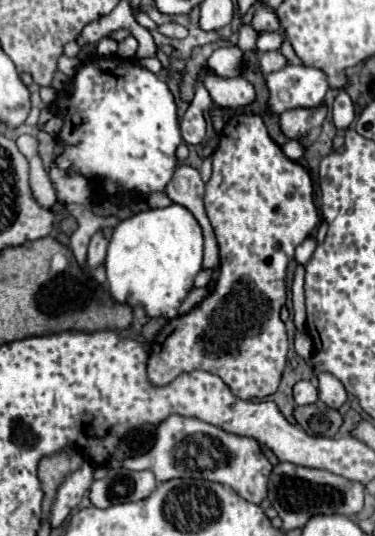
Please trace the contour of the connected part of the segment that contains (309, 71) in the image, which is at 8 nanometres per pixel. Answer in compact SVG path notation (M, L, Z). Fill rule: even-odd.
M284 66L282 70L276 70L266 76L266 86L266 108L274 116L280 116L284 110L294 108L318 108L328 92L326 74L318 68L306 66ZM280 90L286 90L290 94L288 102L282 102L278 98Z

